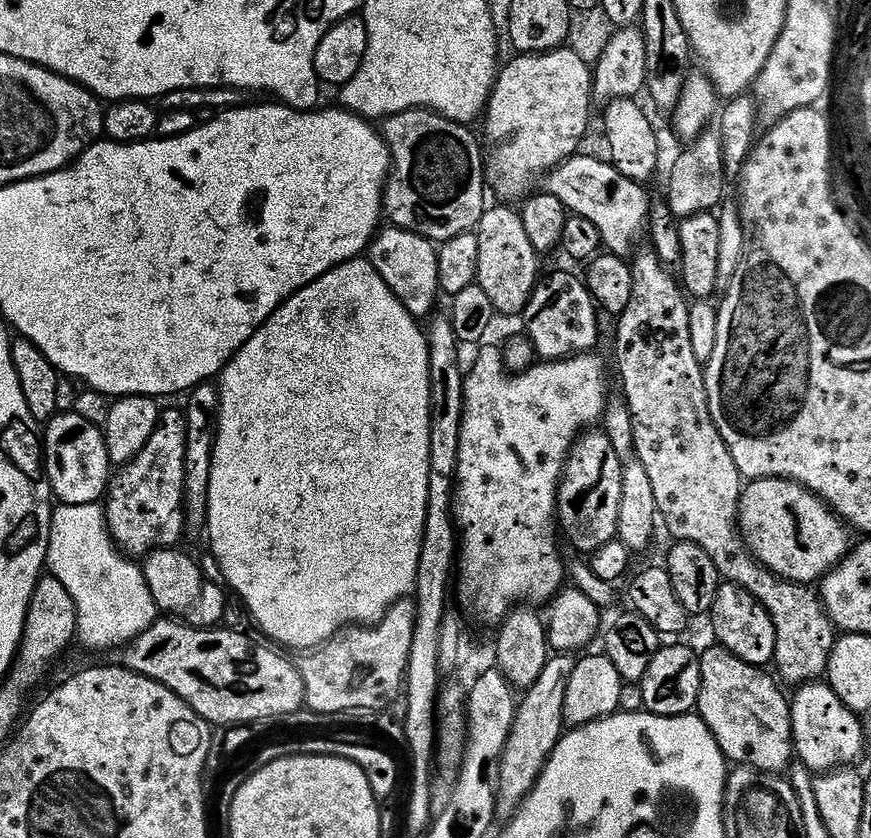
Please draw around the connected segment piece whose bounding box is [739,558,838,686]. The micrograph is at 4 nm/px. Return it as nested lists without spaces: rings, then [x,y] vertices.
[[[755,558],[742,565],[742,572],[744,580],[739,581],[740,588],[749,592],[771,614],[776,627],[774,668],[780,671],[779,679],[785,685],[792,684],[791,686],[803,686],[819,681],[828,671],[832,645],[838,639],[837,633],[829,627],[830,621],[823,603],[817,597],[815,600],[810,593],[804,592],[803,583],[777,576]]]

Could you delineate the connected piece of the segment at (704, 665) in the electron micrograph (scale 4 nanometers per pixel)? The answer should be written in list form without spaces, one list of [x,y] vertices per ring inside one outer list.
[[[719,646],[699,653],[699,658],[702,686],[698,715],[714,734],[725,757],[733,765],[749,764],[764,774],[783,773],[783,768],[794,760],[794,745],[792,706],[789,697],[780,693],[781,685],[772,681],[764,668],[742,662]]]

